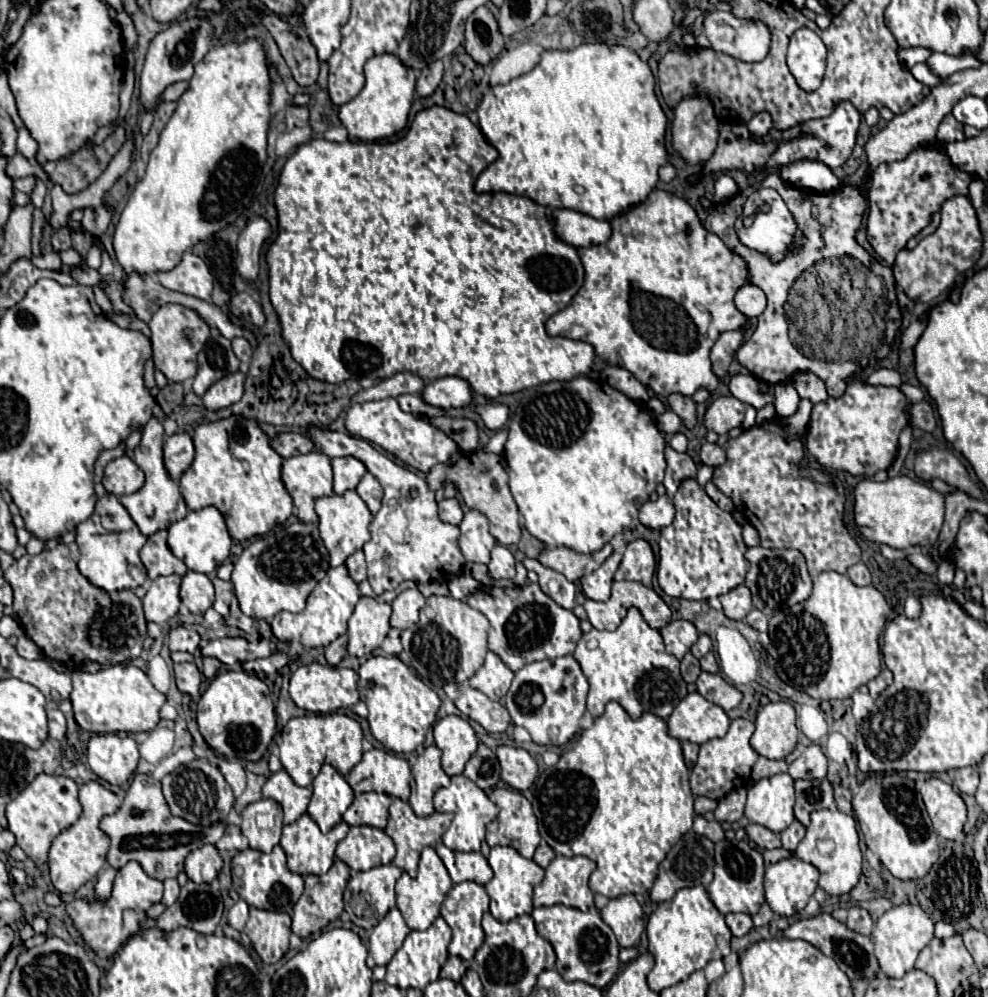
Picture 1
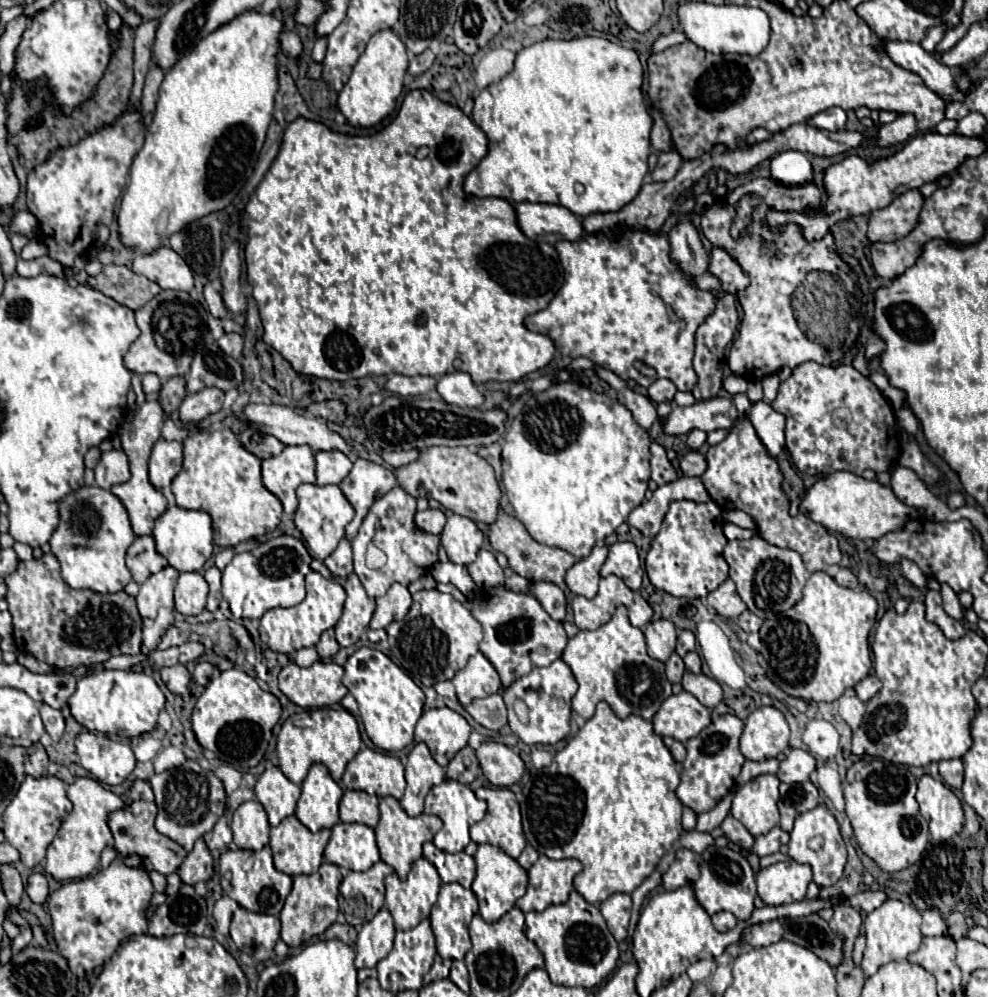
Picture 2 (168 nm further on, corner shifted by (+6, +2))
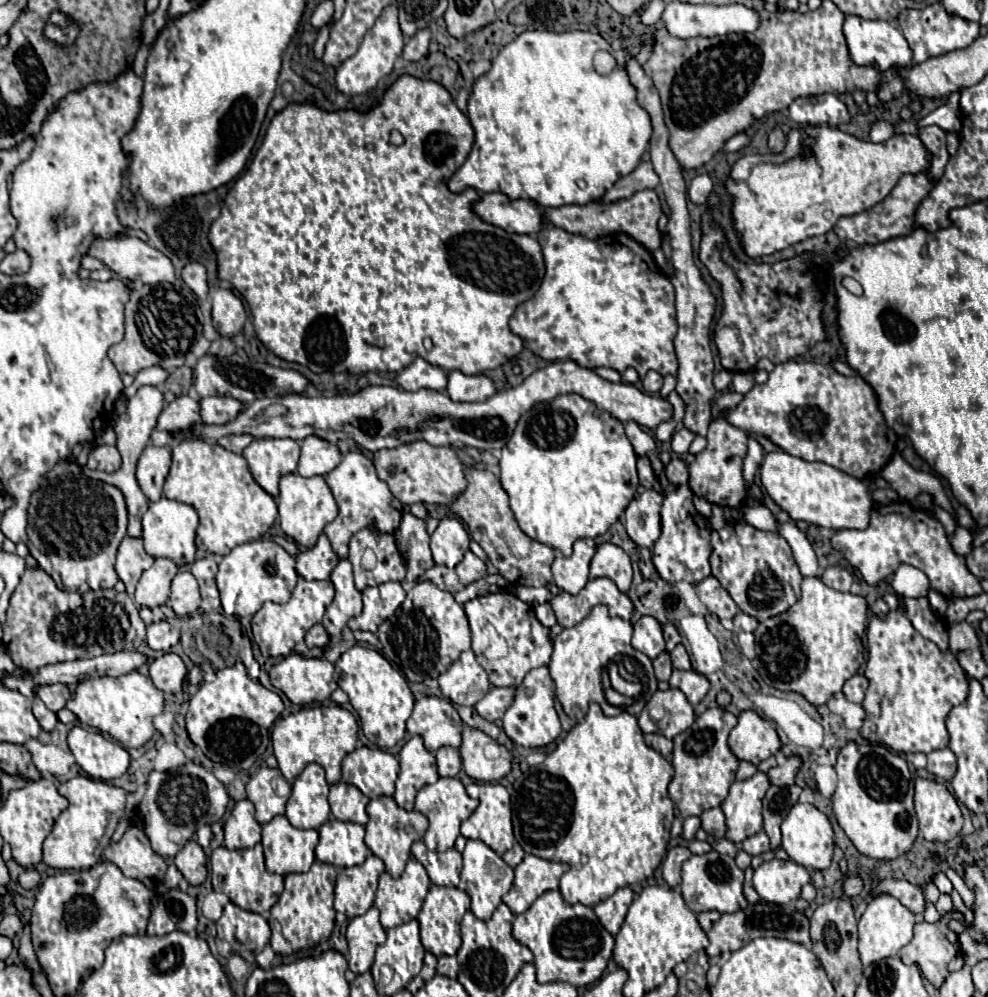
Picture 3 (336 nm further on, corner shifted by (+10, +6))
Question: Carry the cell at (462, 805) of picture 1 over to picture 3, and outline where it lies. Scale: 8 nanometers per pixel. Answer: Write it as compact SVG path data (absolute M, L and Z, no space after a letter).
M440 777L436 783L426 785L416 795L416 811L424 813L430 821L430 827L424 835L424 843L430 851L446 851L454 847L456 837L460 835L460 823L472 815L472 811L478 807L478 799L468 797L464 785L456 777Z

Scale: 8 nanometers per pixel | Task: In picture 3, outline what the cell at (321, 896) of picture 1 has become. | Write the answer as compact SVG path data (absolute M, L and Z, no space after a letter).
M316 861L308 873L290 873L284 877L284 891L278 903L270 909L270 947L278 955L292 955L302 949L312 949L324 943L334 929L334 883L336 869L328 863Z

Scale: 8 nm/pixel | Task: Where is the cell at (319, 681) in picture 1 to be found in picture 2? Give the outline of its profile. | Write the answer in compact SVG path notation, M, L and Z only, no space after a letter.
M316 661L310 667L298 667L296 663L286 665L280 675L280 691L298 707L316 709L340 703L348 693L342 685L344 669L336 663Z

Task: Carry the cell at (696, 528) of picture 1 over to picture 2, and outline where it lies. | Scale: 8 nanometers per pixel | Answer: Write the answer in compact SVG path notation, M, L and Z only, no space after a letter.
M672 501L662 521L662 529L652 539L646 555L648 579L656 589L674 597L704 599L728 579L728 563L722 557L726 543L728 539L722 533L722 523L712 517L704 503Z

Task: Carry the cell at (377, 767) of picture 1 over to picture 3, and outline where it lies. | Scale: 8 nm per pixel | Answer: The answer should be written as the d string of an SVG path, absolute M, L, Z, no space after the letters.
M360 747L342 763L342 779L350 785L356 785L370 799L394 795L396 777L398 761L392 753L382 749Z

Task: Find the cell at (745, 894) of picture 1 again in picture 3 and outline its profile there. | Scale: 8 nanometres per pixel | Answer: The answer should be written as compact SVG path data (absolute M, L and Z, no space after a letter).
M710 851L706 855L692 855L682 867L682 897L690 911L718 911L718 913L734 913L744 909L748 903L742 893L744 873L738 869L730 855L722 855L718 851Z

